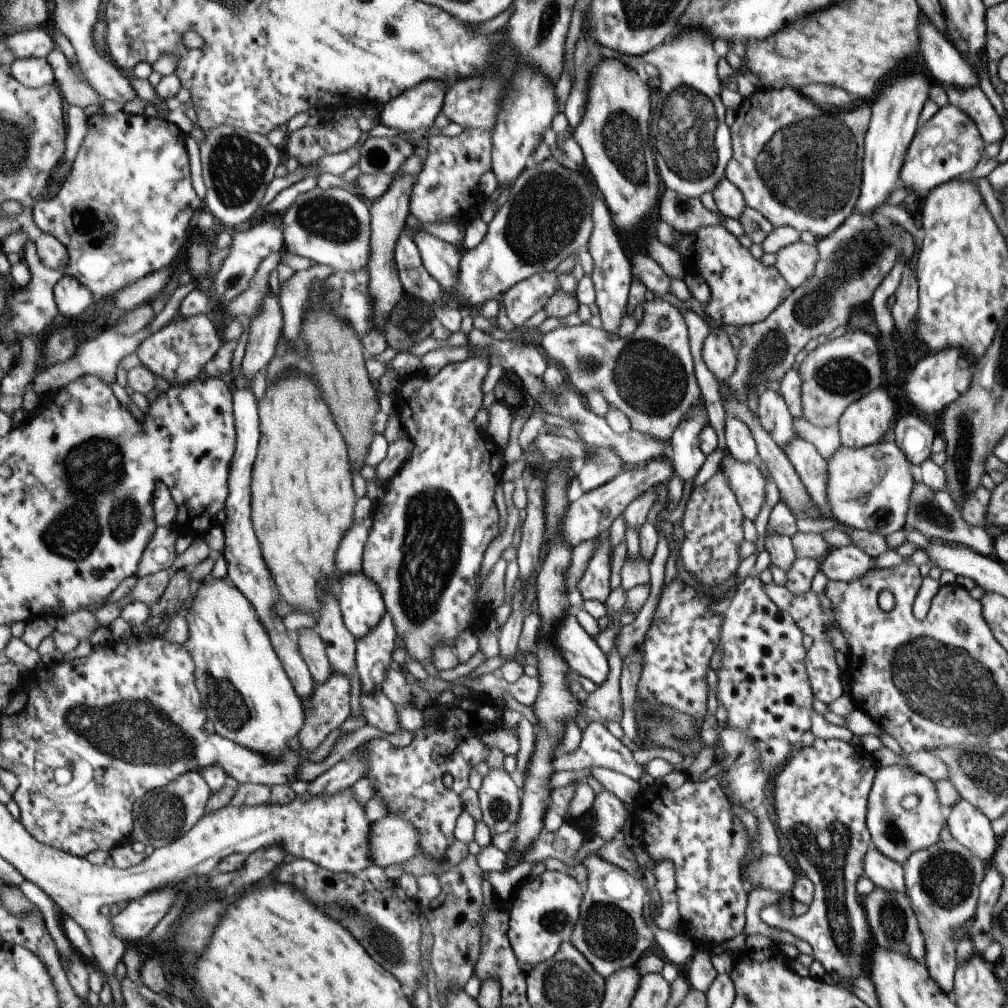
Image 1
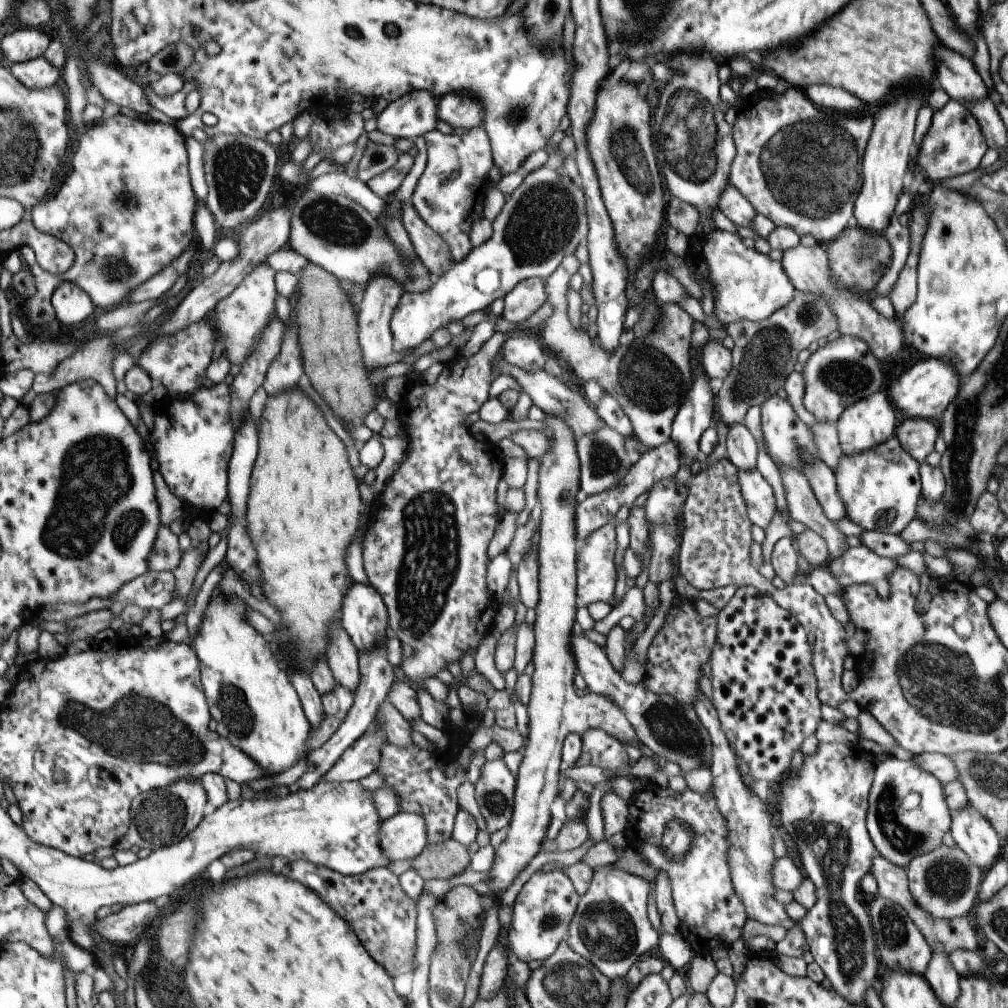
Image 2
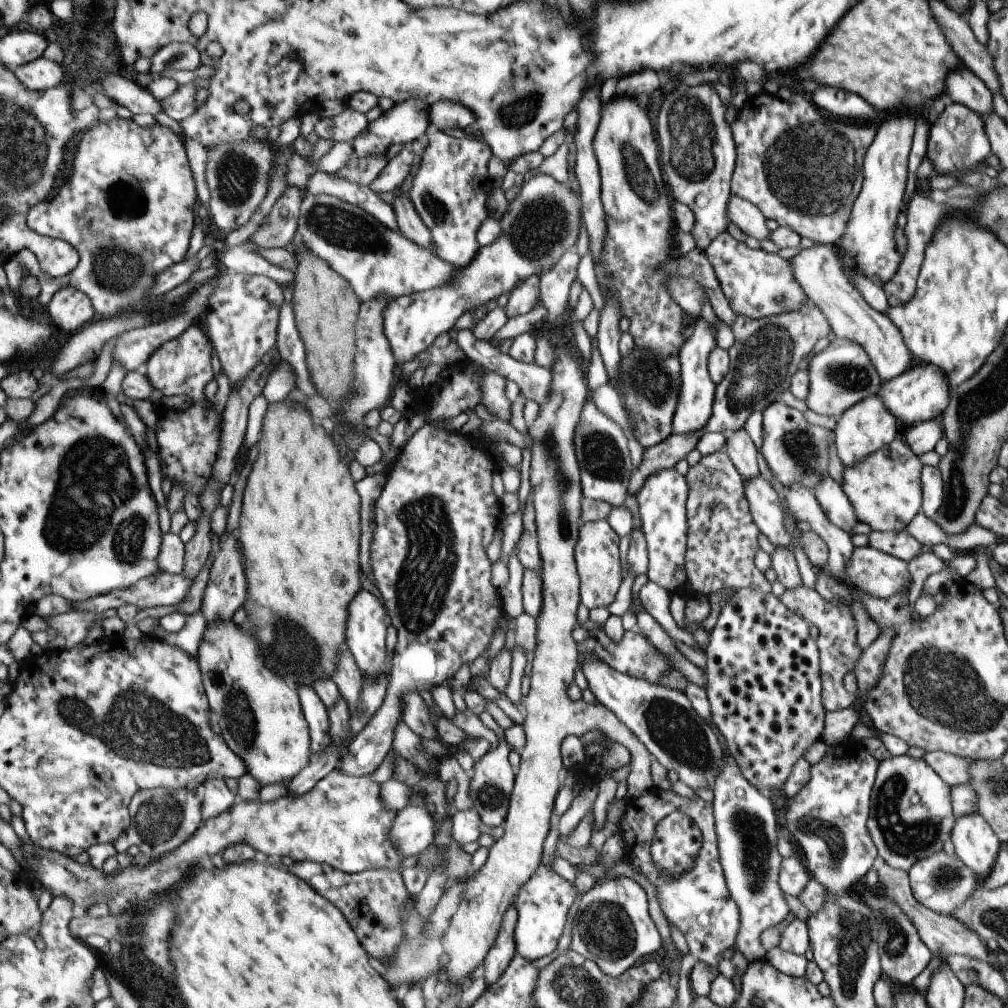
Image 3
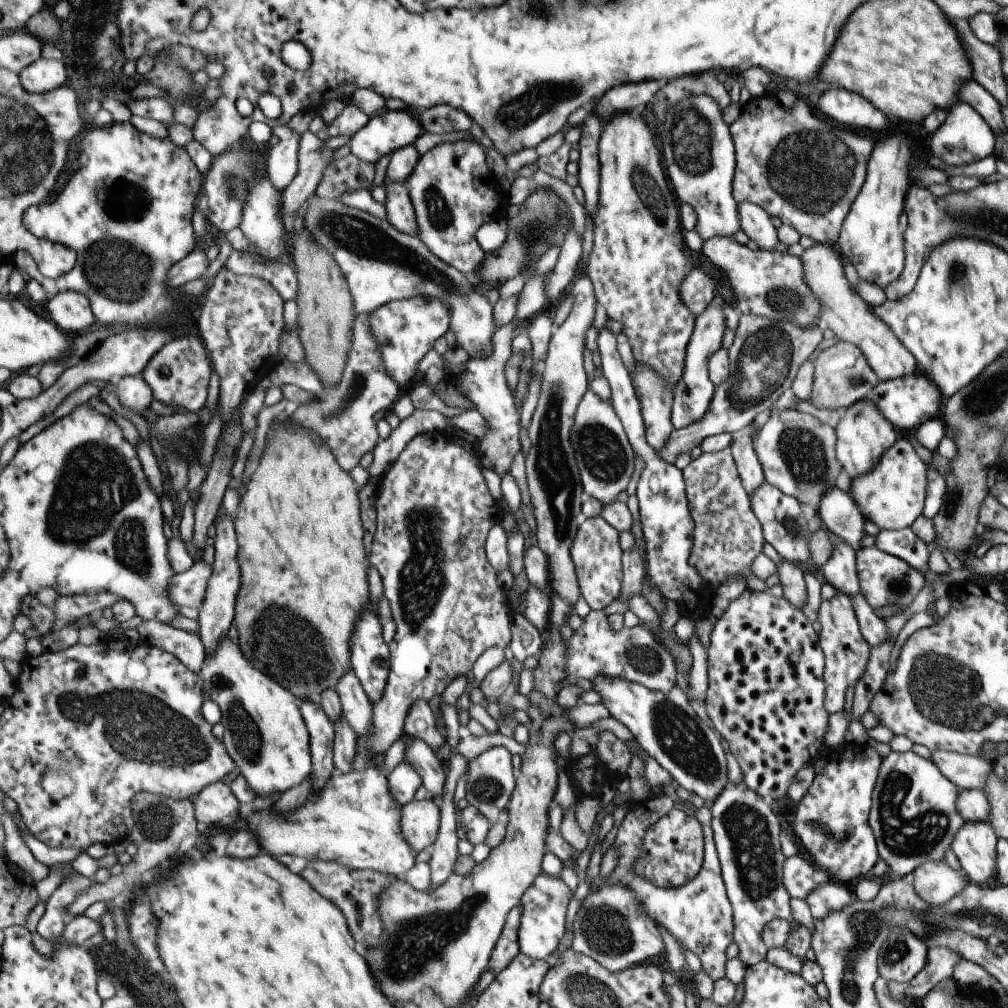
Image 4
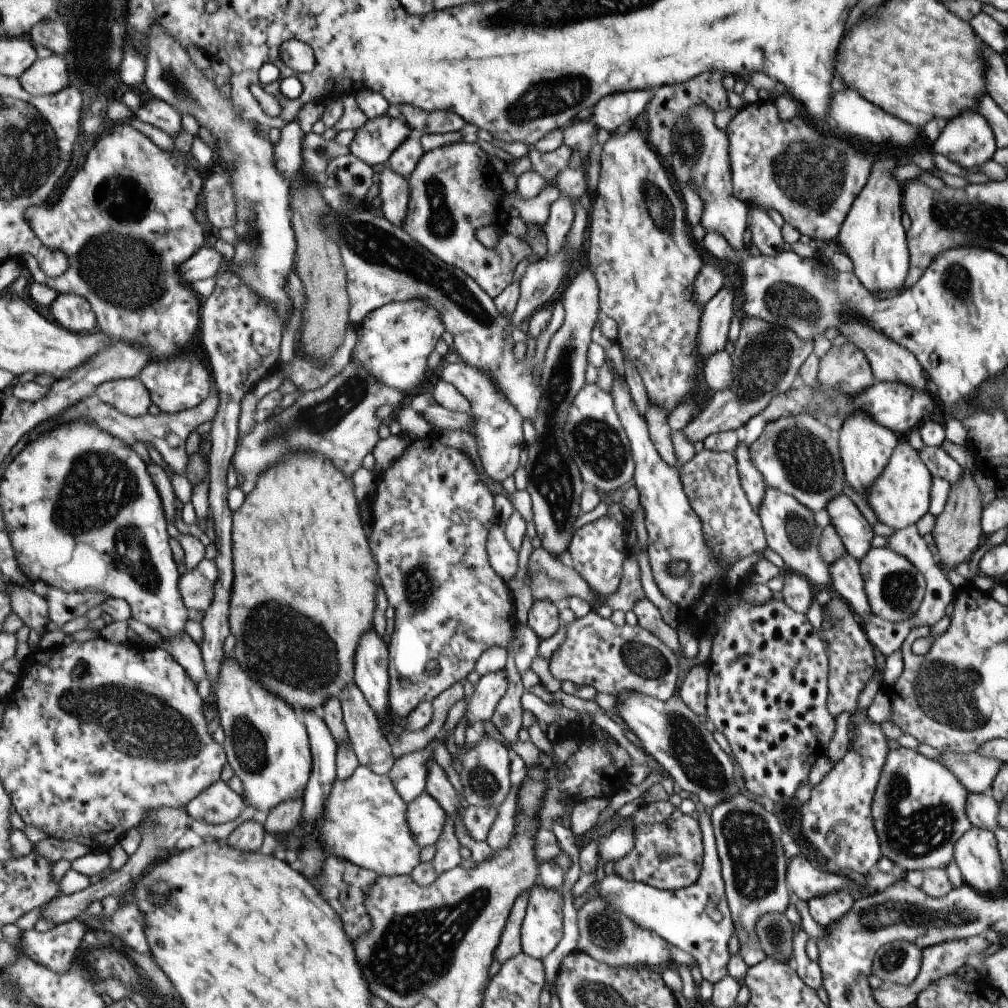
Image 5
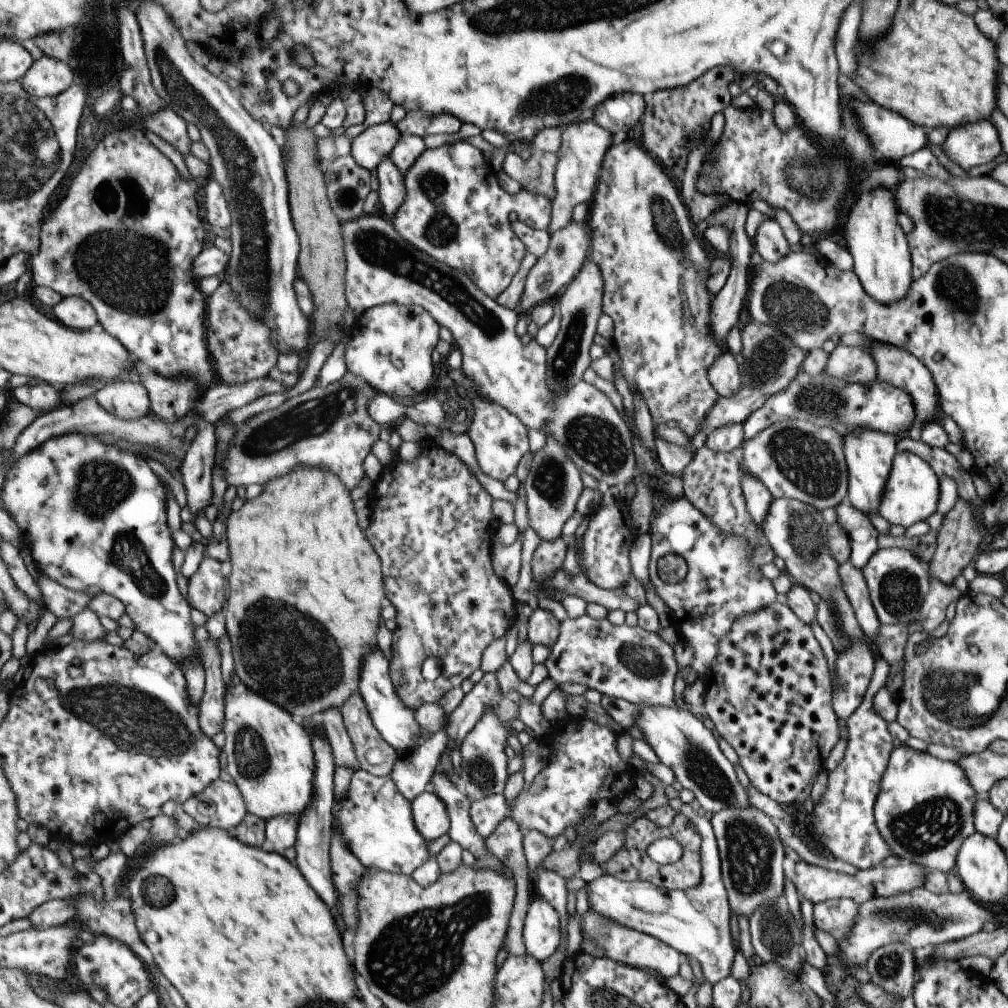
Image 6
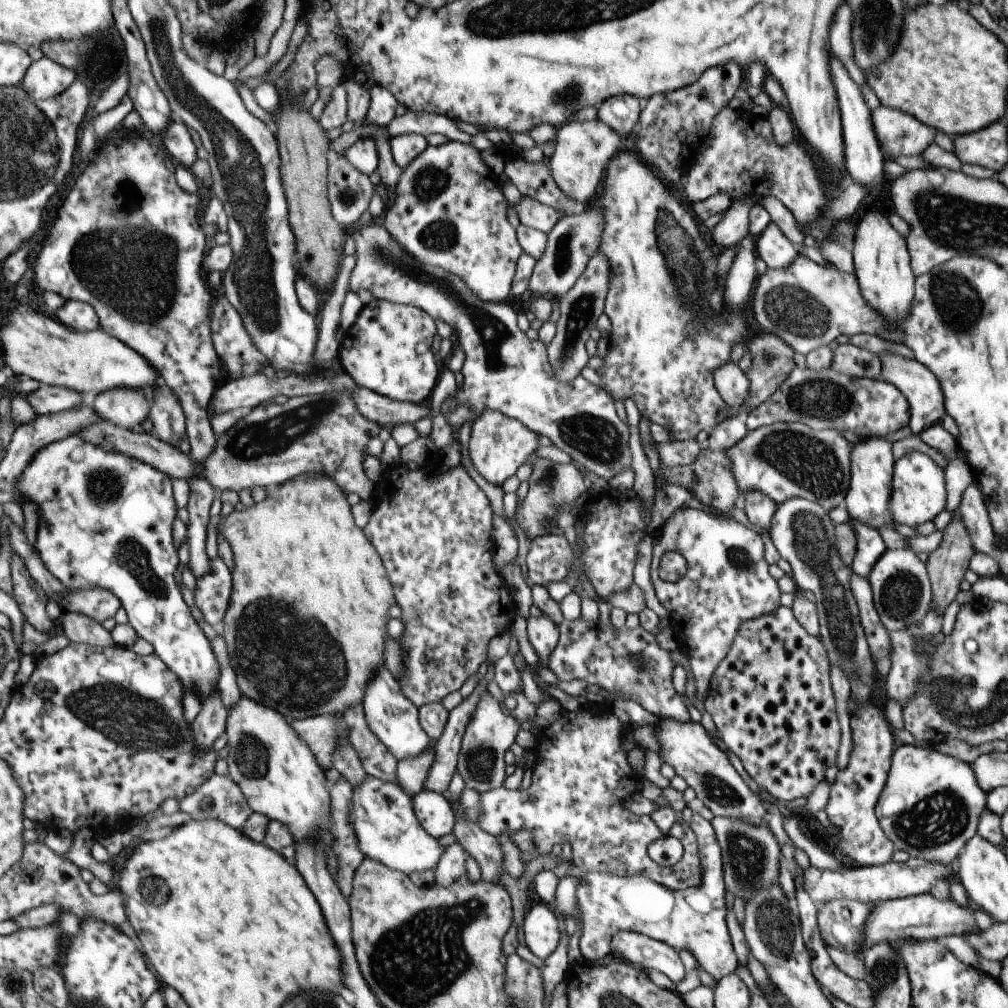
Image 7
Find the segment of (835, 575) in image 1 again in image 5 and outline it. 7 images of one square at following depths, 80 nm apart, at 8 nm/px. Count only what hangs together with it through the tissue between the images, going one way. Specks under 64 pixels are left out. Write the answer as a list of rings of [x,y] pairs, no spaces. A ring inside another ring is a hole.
[[[869,547],[858,562],[858,571],[871,613],[894,623],[915,614],[924,595],[924,578],[903,555],[887,547]]]

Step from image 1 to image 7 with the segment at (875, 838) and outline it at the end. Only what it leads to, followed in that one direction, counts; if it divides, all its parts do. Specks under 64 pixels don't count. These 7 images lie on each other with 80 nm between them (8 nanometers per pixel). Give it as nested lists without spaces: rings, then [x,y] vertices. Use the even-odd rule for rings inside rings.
[[[901,744],[892,750],[890,767],[877,797],[874,815],[895,850],[903,850],[910,857],[949,867],[954,865],[965,842],[976,833],[978,816],[985,806],[986,793],[980,789],[972,768],[967,763],[949,756],[945,747],[934,751],[931,747]]]

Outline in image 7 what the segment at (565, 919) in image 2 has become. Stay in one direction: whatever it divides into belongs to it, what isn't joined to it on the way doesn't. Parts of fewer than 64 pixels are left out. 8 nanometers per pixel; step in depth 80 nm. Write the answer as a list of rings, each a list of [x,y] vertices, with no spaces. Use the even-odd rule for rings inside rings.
[[[539,902],[529,908],[523,922],[524,942],[531,954],[542,961],[557,946],[557,940],[559,940],[557,920],[545,903]]]

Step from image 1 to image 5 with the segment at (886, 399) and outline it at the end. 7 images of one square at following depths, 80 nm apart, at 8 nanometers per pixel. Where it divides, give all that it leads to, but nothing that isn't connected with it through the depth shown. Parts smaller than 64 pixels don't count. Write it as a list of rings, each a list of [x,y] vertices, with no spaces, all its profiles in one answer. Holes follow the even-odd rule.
[[[853,411],[842,420],[838,432],[838,455],[844,468],[844,480],[850,484],[861,496],[864,490],[872,487],[881,471],[887,464],[887,459],[896,446],[897,438],[893,431],[878,425],[869,415],[863,411]]]

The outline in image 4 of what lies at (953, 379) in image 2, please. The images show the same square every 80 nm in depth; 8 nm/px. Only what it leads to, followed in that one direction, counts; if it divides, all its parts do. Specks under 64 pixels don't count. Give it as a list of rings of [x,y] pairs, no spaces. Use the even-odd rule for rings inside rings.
[[[918,369],[915,374],[902,376],[888,381],[878,381],[873,387],[870,401],[881,411],[881,414],[894,426],[912,432],[926,420],[933,419],[940,408],[941,397],[937,385]]]

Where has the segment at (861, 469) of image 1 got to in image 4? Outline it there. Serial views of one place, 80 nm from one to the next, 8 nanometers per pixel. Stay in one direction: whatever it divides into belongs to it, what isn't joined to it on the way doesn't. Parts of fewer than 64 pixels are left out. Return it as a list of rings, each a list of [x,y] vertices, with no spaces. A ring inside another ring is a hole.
[[[908,438],[895,439],[869,472],[850,478],[848,494],[865,520],[873,522],[880,530],[899,530],[908,527],[922,514],[926,497],[926,469]]]

